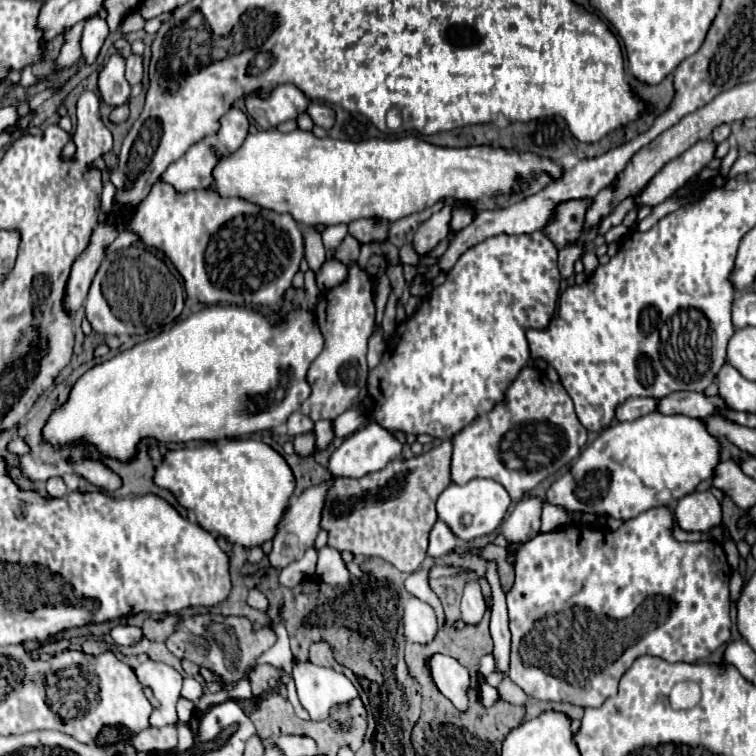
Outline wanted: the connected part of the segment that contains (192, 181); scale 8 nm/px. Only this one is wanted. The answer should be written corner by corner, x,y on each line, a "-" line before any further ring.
232,107
222,119
220,119
220,131
214,135
208,135
194,143
176,163
172,163
166,173
162,175
161,180
170,183
178,193
188,193
192,189
212,189
212,171
224,155
232,155
232,151
238,151
240,143
244,143
248,135
248,117
244,111
238,107

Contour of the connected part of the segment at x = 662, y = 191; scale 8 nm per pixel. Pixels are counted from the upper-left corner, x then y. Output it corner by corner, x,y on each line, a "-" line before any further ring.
698,141
680,157
668,161
652,179
650,183
634,197
634,205
640,209
644,205
656,207
668,197
672,197
678,189
682,189
692,177
696,177
714,157
714,143

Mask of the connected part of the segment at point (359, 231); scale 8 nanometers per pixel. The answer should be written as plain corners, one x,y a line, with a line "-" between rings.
358,219
348,225
350,235
354,235
360,243
368,241
384,241
388,233
388,221
382,219

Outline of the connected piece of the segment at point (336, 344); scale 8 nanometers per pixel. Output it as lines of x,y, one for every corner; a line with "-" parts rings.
358,263
348,267
348,277
326,291
318,301
314,315
324,335
324,351
314,359
308,371
308,381
312,383
312,395
302,403
300,411
312,421
334,419
354,405
358,391
364,387
368,377
366,349
368,339
374,333
374,283
366,269

